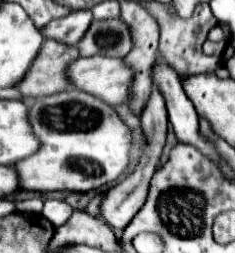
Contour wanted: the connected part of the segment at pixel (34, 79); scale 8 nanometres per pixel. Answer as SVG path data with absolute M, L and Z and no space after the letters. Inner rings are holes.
M44 40L40 52L36 54L28 74L16 84L24 102L34 102L36 98L70 88L66 78L66 66L72 58L78 58L76 46L64 46L56 40Z

